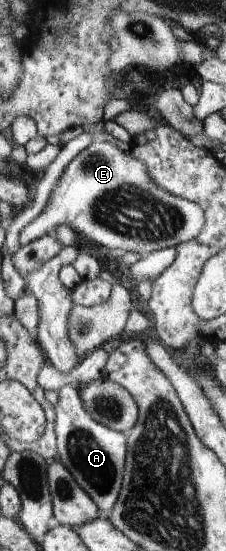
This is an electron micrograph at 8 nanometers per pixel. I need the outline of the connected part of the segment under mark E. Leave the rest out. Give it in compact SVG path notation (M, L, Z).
M92 141L69 162L58 181L46 208L20 232L22 247L46 235L56 235L60 227L72 227L76 232L91 238L100 248L105 246L114 254L128 251L144 257L154 251L177 247L198 238L207 223L205 210L198 203L163 189L152 178L149 166L142 159L136 158L132 149L126 151L108 143Z

